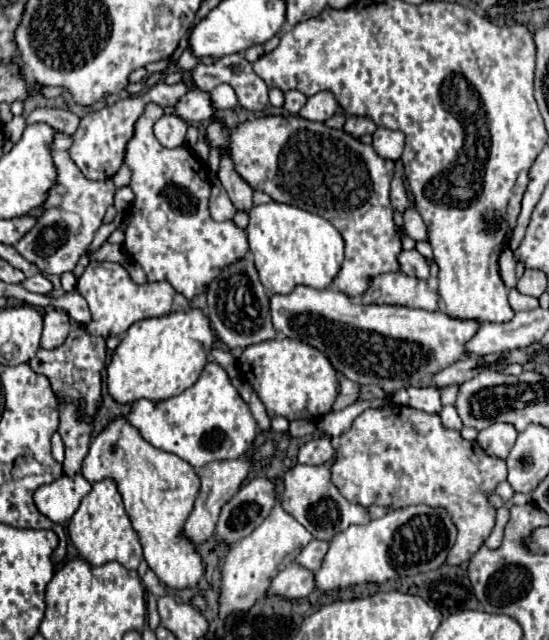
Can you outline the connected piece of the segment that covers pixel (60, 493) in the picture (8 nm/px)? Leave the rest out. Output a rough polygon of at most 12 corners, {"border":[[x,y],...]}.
{"border":[[61,476],[37,488],[35,506],[65,524],[91,484]]}

